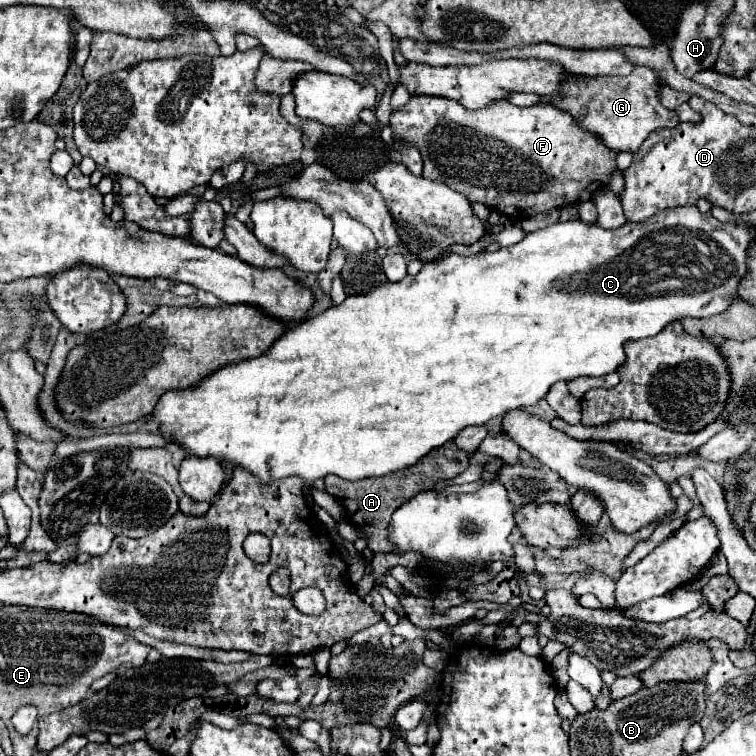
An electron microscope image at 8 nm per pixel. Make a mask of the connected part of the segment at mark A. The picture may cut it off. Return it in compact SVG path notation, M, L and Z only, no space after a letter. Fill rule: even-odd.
M448 441L444 447L436 447L436 451L430 451L424 459L420 459L420 463L416 463L416 467L408 467L404 471L384 475L384 479L362 479L360 483L352 483L352 481L344 481L336 475L328 475L324 481L326 481L326 491L330 495L338 497L338 501L344 505L346 521L352 521L362 531L362 535L370 539L368 541L370 551L388 553L394 547L386 539L386 527L390 523L394 509L400 507L402 503L406 503L416 493L432 489L432 485L436 481L452 479L452 477L460 475L462 471L468 469L468 465L470 465L468 453L460 451L452 441Z

